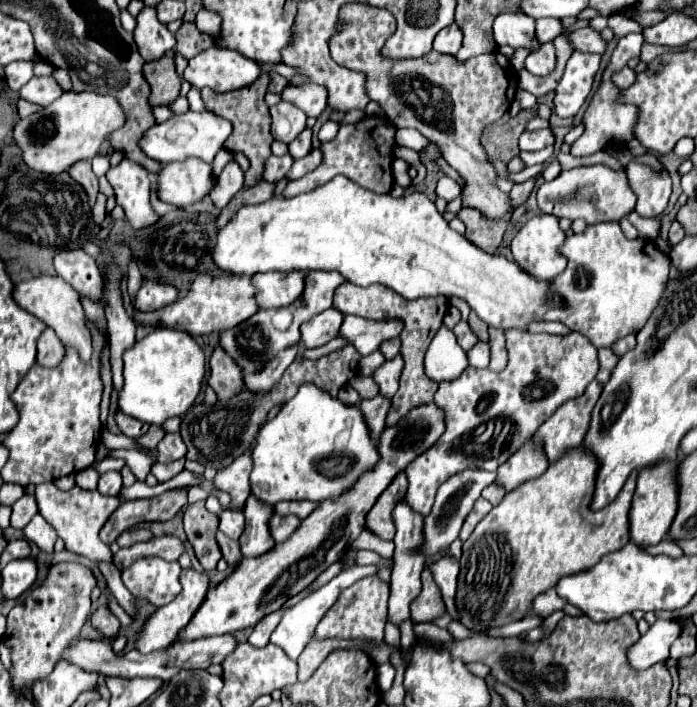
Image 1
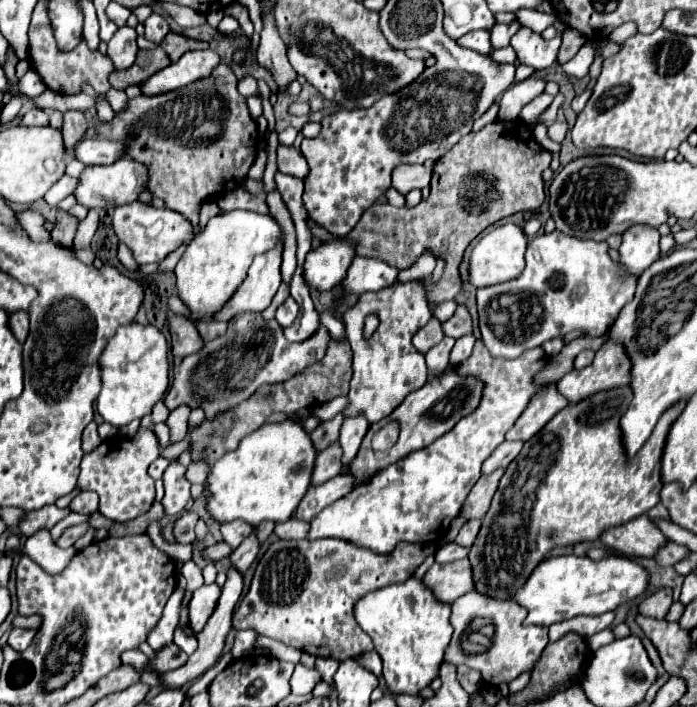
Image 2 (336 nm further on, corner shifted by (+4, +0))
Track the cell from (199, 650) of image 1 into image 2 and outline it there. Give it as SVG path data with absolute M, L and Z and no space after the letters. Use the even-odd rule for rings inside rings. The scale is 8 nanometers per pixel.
M12 629L8 635L8 645L16 651L24 651L32 643L34 635L36 635L34 629Z

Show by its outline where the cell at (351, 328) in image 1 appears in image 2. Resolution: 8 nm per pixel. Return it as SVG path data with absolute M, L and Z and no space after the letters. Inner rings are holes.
M248 311L248 315L236 315L236 319L232 319L228 323L228 329L226 329L226 333L222 337L212 339L212 341L204 341L204 347L200 351L196 351L194 355L184 357L184 361L178 367L174 367L174 371L172 371L172 387L168 387L170 391L164 397L164 405L170 411L174 411L180 405L188 405L190 409L200 407L204 411L206 419L214 419L218 413L230 411L238 403L246 401L260 385L288 381L298 371L302 371L308 365L312 365L314 361L322 359L324 353L326 353L328 339L330 339L328 329L318 327L316 333L310 335L306 341L302 341L302 343L290 343L290 341L284 339L282 327L274 319L266 321L262 317L262 313L250 313L250 311Z

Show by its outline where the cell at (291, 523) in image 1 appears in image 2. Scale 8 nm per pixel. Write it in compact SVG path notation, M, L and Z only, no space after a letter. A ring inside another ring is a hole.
M252 533L248 539L242 541L242 545L240 545L238 549L232 551L232 555L230 555L230 567L238 569L240 573L246 573L246 569L252 565L252 561L254 561L256 555L258 555L258 549L260 549L258 539L256 539L256 535Z

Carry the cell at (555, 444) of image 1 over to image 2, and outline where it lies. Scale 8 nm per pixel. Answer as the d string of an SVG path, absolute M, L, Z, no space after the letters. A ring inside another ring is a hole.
M608 339L596 351L596 357L588 367L584 367L580 371L570 371L558 381L558 391L570 403L578 403L586 397L590 397L592 393L628 385L630 369L632 369L632 365L628 363L628 355L624 355L624 347L620 347L620 343L612 343L612 339Z

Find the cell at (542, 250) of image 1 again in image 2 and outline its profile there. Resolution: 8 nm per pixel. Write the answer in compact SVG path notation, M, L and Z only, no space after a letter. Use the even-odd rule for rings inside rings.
M512 223L496 227L490 233L486 233L470 253L470 261L468 261L470 285L488 287L488 285L516 279L524 271L526 245L528 245L528 237L524 235L524 231L518 225L512 225Z

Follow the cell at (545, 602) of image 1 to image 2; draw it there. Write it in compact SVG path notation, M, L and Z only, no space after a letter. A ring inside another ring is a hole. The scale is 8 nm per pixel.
M468 591L460 599L452 603L452 627L454 635L450 645L444 653L444 663L452 665L468 665L470 669L478 671L482 675L484 685L498 687L500 683L510 683L518 675L532 671L536 661L540 659L544 647L548 645L548 627L536 627L536 625L522 625L526 617L526 609L522 609L512 599L486 599L486 595L480 595L478 591Z

